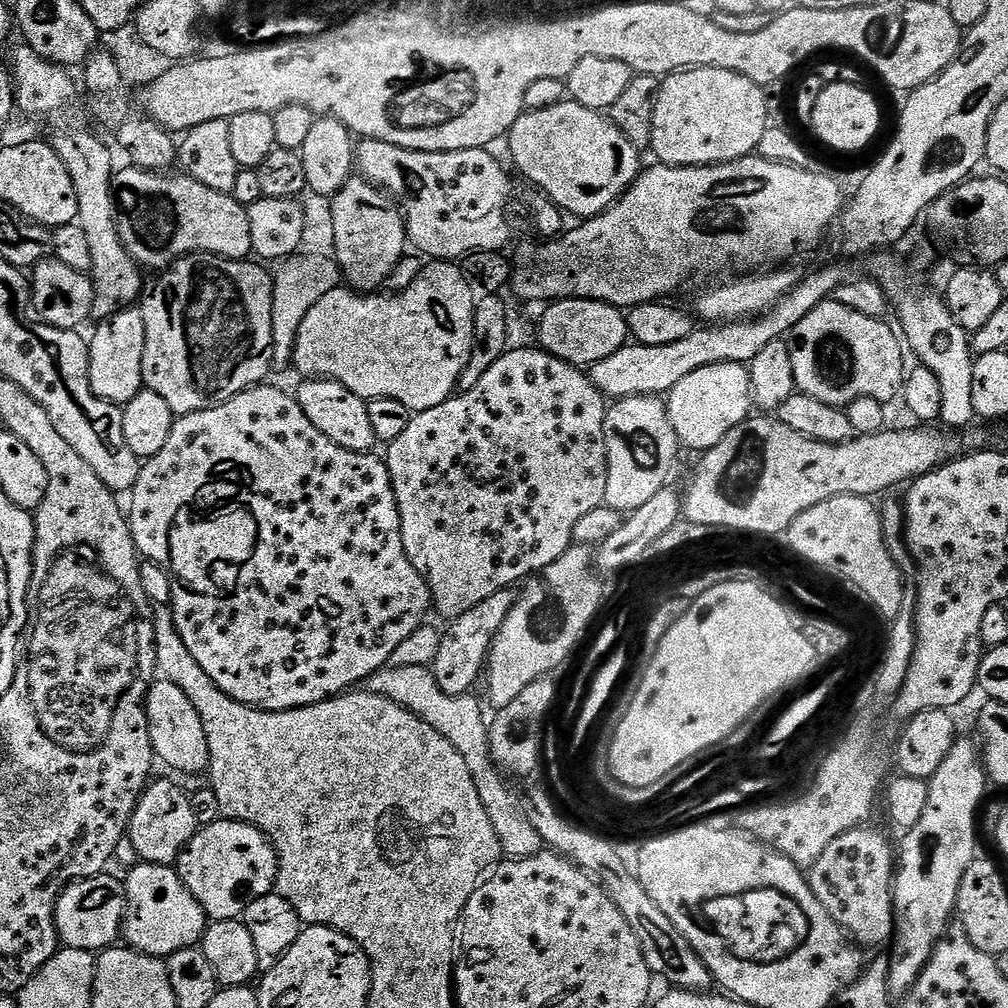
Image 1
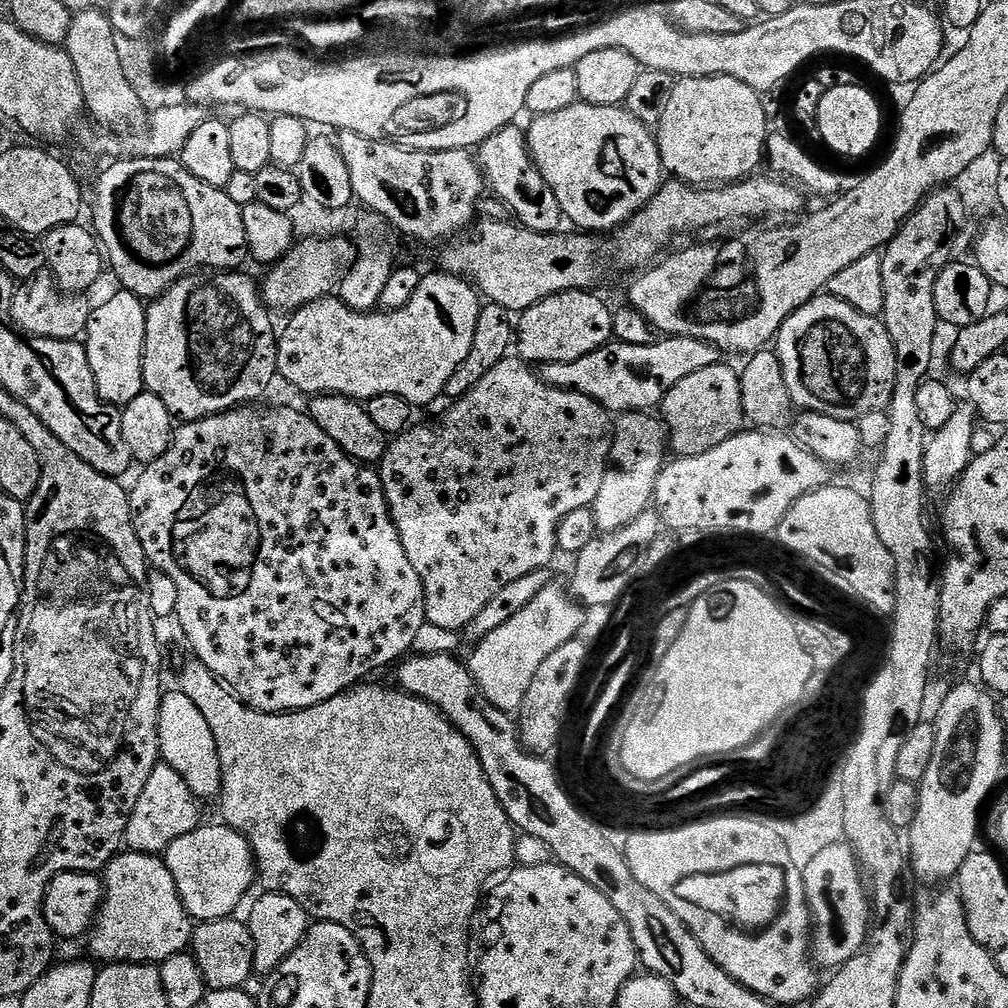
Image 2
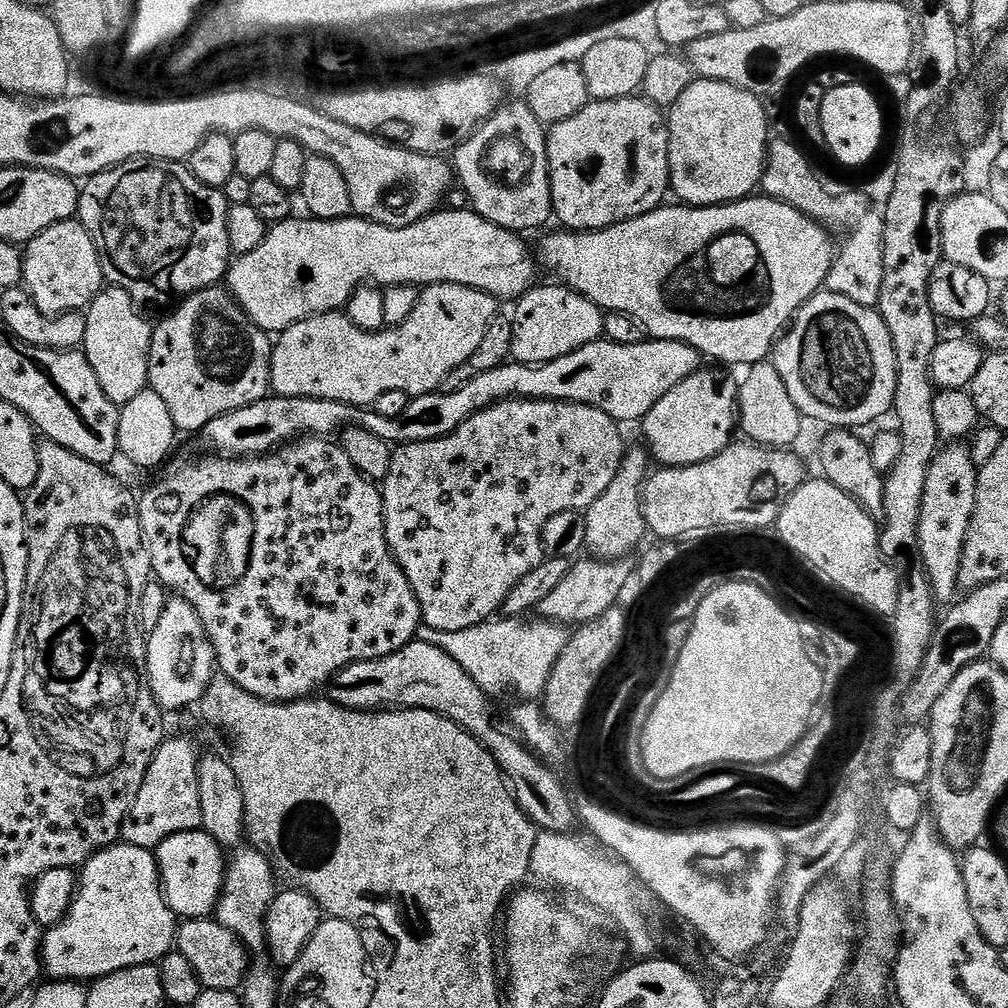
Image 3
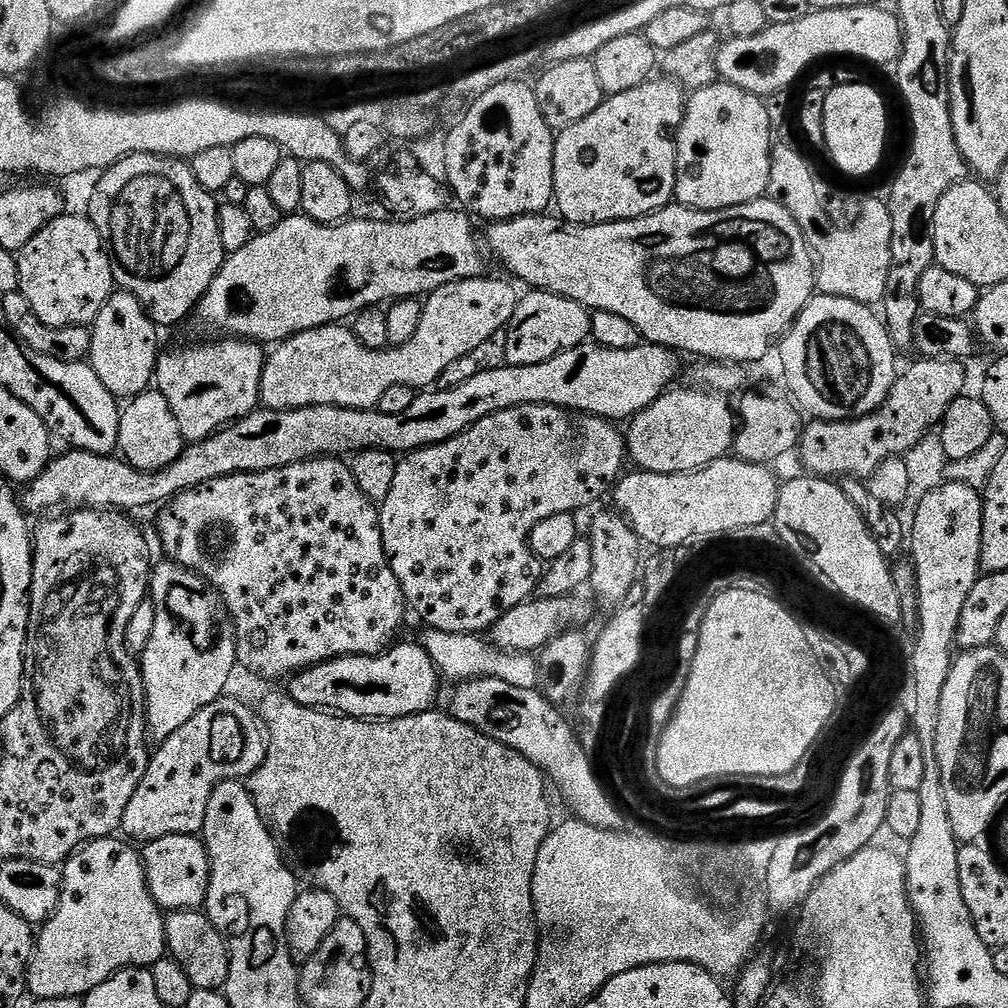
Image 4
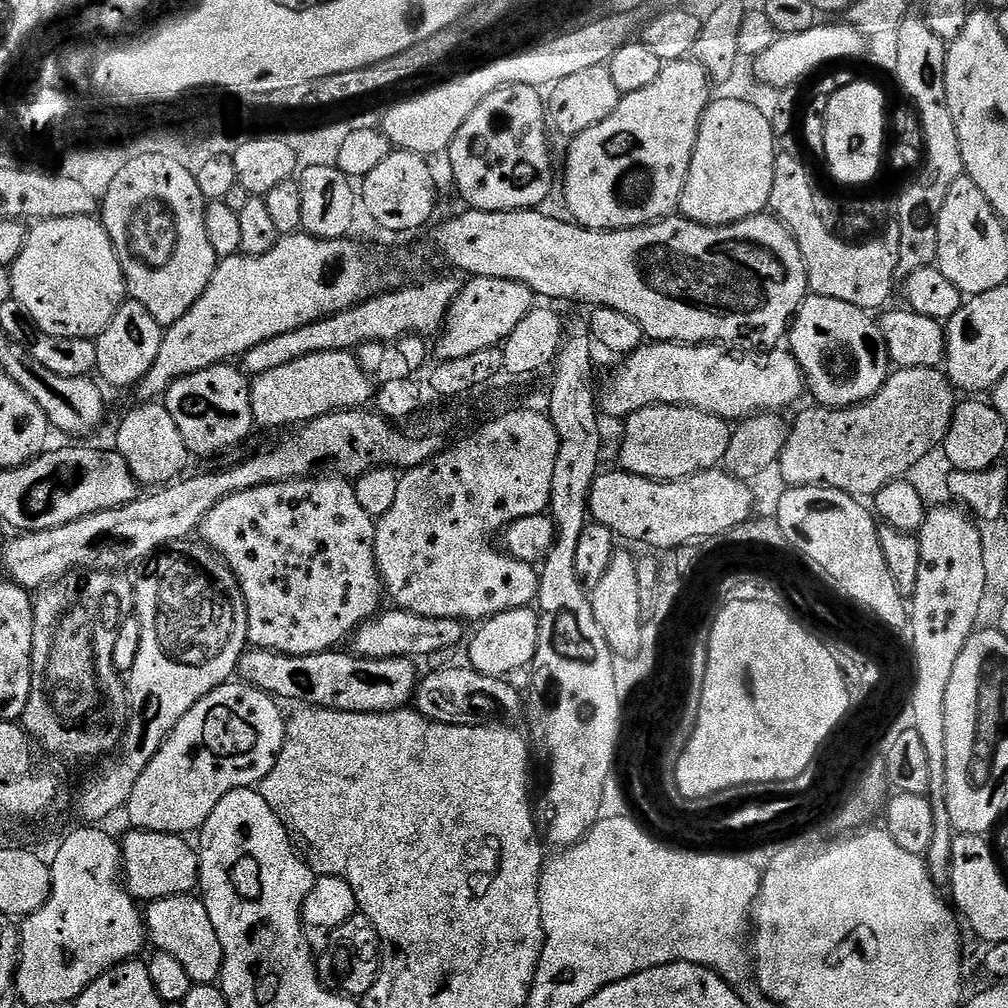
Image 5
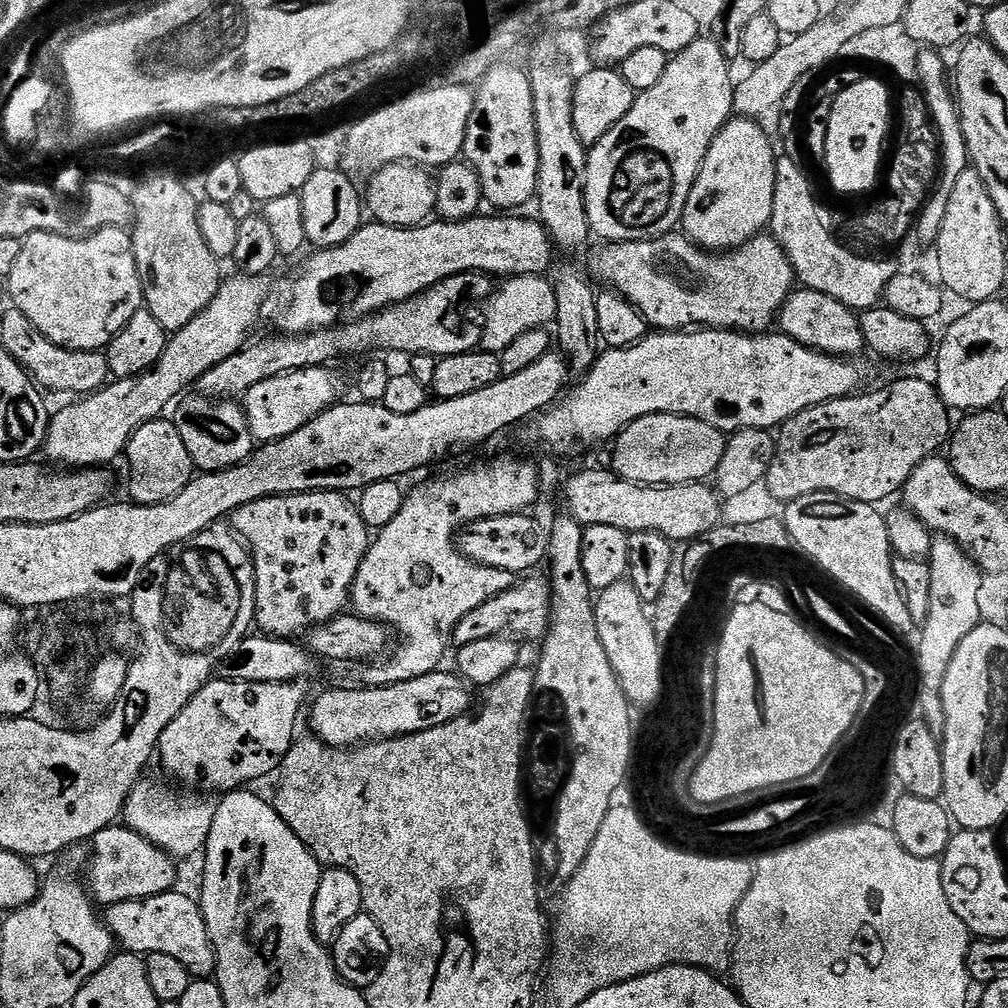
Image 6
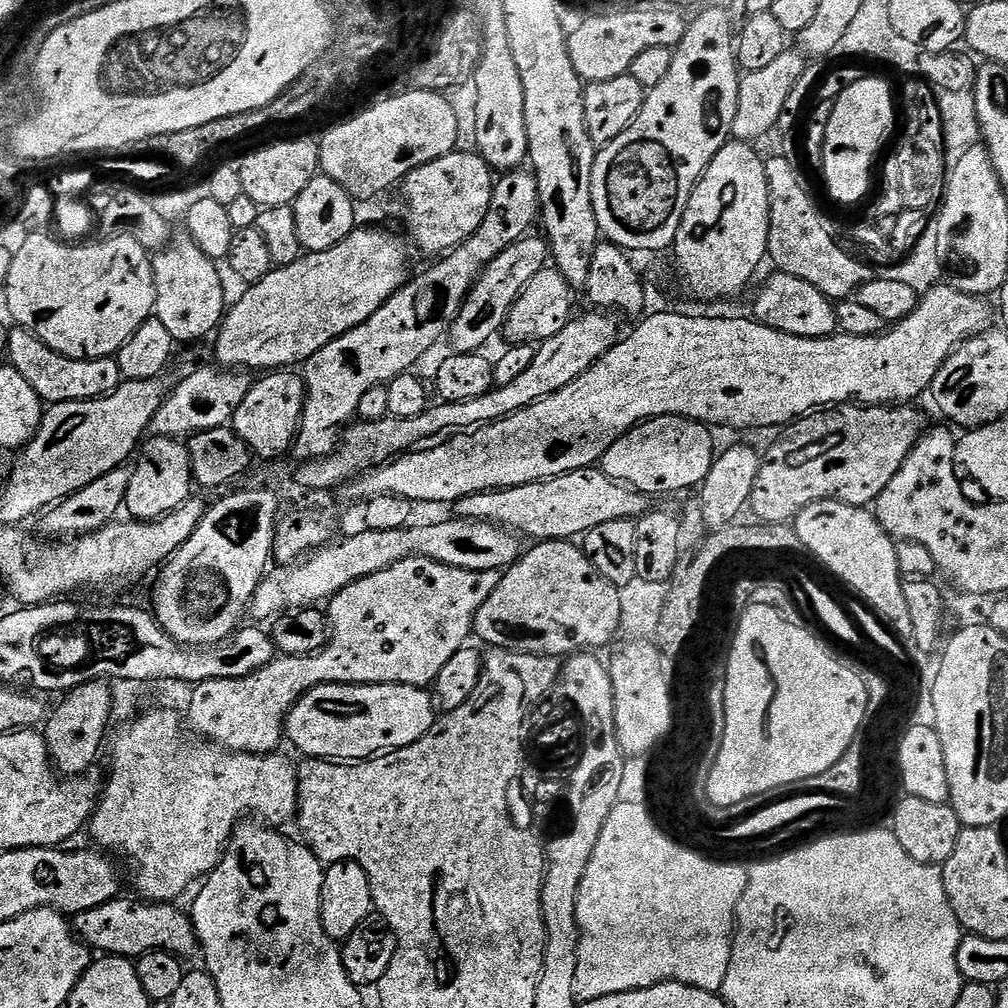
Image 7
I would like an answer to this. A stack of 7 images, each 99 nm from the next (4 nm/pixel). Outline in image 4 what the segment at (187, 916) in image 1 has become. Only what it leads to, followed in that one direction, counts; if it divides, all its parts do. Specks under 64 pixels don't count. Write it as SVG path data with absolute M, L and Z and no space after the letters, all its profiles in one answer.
M104 836L100 840L90 840L87 844L81 844L79 849L72 853L62 865L62 879L60 882L60 901L54 910L54 914L49 920L45 920L39 929L34 940L34 951L32 961L28 964L28 983L26 985L29 993L33 992L36 1000L53 1000L54 998L70 998L71 996L83 998L87 996L94 986L106 982L115 972L121 972L124 968L147 968L151 969L154 962L158 962L168 950L166 942L166 926L164 925L166 916L154 902L150 894L150 886L146 882L146 870L139 851L136 852L127 839L116 840L112 836Z

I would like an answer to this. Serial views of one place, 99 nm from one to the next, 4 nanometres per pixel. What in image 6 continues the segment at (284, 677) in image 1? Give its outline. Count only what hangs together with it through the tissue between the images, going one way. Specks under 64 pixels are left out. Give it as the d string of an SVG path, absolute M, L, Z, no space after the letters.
M292 492L289 496L267 496L258 502L250 502L237 508L230 517L231 527L237 536L241 537L252 553L252 565L256 571L256 618L255 627L263 635L281 638L296 638L307 633L316 624L325 624L335 616L341 615L349 607L354 578L358 574L358 566L362 566L365 554L368 553L370 530L366 522L362 522L362 514L357 501L351 495L343 492Z

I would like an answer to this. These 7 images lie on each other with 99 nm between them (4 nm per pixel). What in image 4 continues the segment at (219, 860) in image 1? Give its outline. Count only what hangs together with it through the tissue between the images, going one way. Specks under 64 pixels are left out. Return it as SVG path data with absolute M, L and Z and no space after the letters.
M170 834L164 838L147 841L142 848L146 882L156 905L162 910L205 907L210 882L208 851L199 835Z

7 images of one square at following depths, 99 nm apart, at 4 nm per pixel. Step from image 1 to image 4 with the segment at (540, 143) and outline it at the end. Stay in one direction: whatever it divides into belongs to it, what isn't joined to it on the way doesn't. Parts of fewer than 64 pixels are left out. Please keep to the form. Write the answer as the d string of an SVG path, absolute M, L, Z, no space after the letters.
M649 79L646 84L639 84L634 90L628 90L617 96L608 96L605 102L590 118L584 118L582 122L563 129L556 136L554 146L554 204L560 207L560 212L565 216L567 223L572 226L591 226L593 224L616 224L620 220L637 220L640 216L649 216L659 208L673 203L676 195L676 141L674 130L679 128L684 117L684 106L686 103L686 92L681 85L671 79L664 80Z

